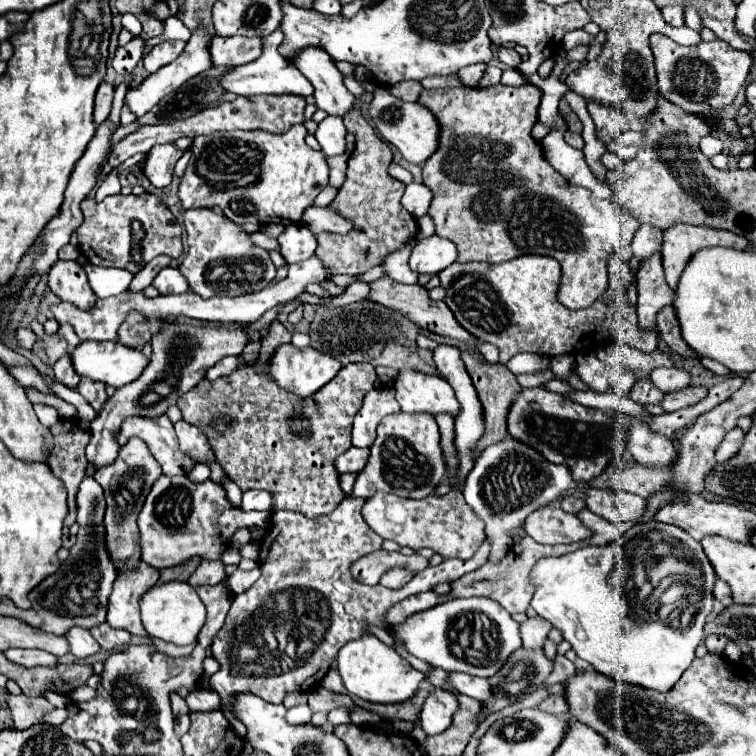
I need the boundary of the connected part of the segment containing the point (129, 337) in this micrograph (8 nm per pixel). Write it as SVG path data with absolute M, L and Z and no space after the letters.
M129 311L127 319L119 327L119 341L127 347L143 349L151 341L151 337L161 331L163 319L143 317L139 311Z

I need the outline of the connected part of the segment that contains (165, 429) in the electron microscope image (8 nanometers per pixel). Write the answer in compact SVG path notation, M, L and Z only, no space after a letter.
M161 415L159 419L125 419L117 441L119 445L125 445L131 437L139 437L147 443L165 475L187 475L197 463L179 449L173 423L167 415Z

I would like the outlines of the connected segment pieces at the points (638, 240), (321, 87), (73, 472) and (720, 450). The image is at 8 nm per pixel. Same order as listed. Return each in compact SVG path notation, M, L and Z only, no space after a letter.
M645 223L645 225L641 225L637 229L637 233L633 237L633 243L631 243L633 255L639 261L647 259L653 251L657 251L657 247L661 247L661 241L663 241L663 231L659 227L655 227L655 225Z
M317 47L305 49L295 59L295 65L315 87L317 109L323 109L327 115L337 117L345 117L353 109L355 97L343 85L341 73L329 55L325 55L325 51L319 51Z
M59 419L59 423L55 423L51 431L55 437L55 447L49 459L49 467L53 475L67 487L69 515L65 519L65 527L71 527L77 517L79 483L83 481L83 473L87 467L85 447L89 443L89 433L85 433L75 419Z
M733 427L733 429L723 437L723 441L719 443L719 447L717 447L717 451L715 451L715 459L717 459L719 463L723 463L725 459L731 459L731 457L739 451L739 447L741 447L741 443L743 443L743 437L745 437L745 433L743 433L739 427Z

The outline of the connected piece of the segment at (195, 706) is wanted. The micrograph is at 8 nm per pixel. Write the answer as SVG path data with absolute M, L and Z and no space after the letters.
M201 687L193 689L187 697L185 697L187 705L191 711L209 711L209 709L219 709L221 701L219 695L215 691L205 691Z

